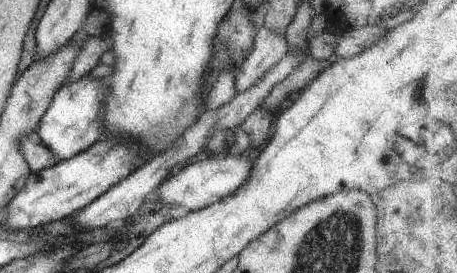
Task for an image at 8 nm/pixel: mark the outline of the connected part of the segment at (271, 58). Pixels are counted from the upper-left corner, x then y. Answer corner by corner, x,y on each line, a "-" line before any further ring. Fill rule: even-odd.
258,25
252,52
236,71
235,87
238,92
247,91
261,75
272,68
290,51
287,38
263,25

